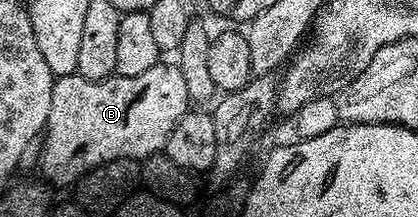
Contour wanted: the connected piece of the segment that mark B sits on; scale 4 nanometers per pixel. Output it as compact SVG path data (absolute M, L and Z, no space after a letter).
M159 62L147 69L147 73L139 73L135 77L116 73L108 79L88 79L76 73L56 76L51 93L51 109L43 132L45 144L41 147L42 169L57 183L73 183L95 168L112 163L114 159L145 161L150 155L164 152L165 143L171 137L175 125L191 107L183 73L180 67L169 63Z

